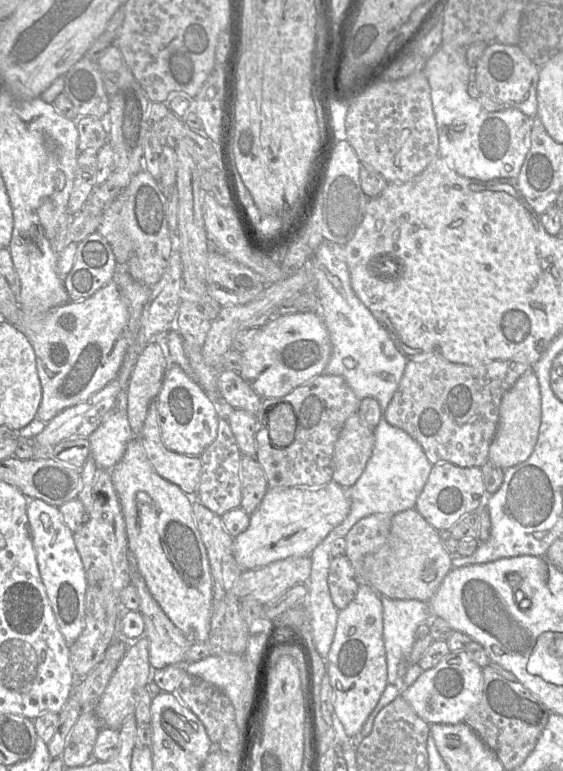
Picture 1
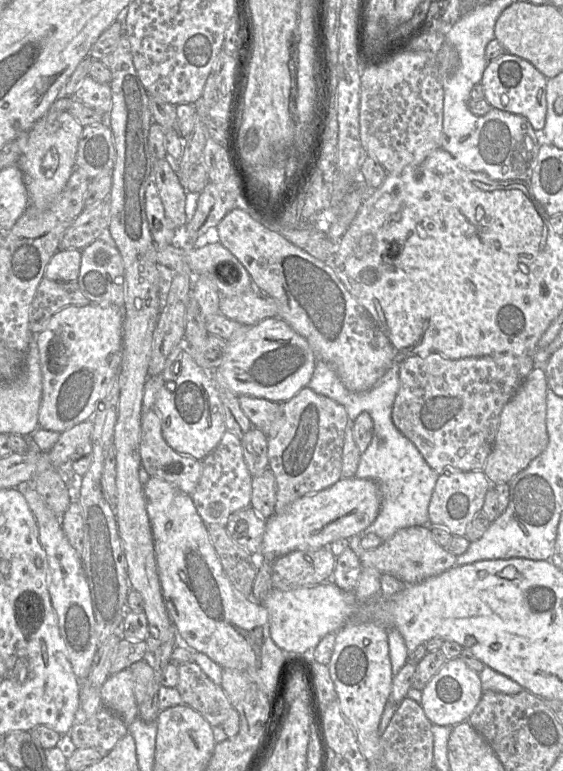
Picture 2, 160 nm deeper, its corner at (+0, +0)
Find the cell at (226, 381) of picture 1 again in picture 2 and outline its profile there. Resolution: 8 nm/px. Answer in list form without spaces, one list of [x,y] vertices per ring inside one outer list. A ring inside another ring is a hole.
[[[238,396],[240,407],[252,425],[266,436],[283,416],[282,403],[252,396]]]

